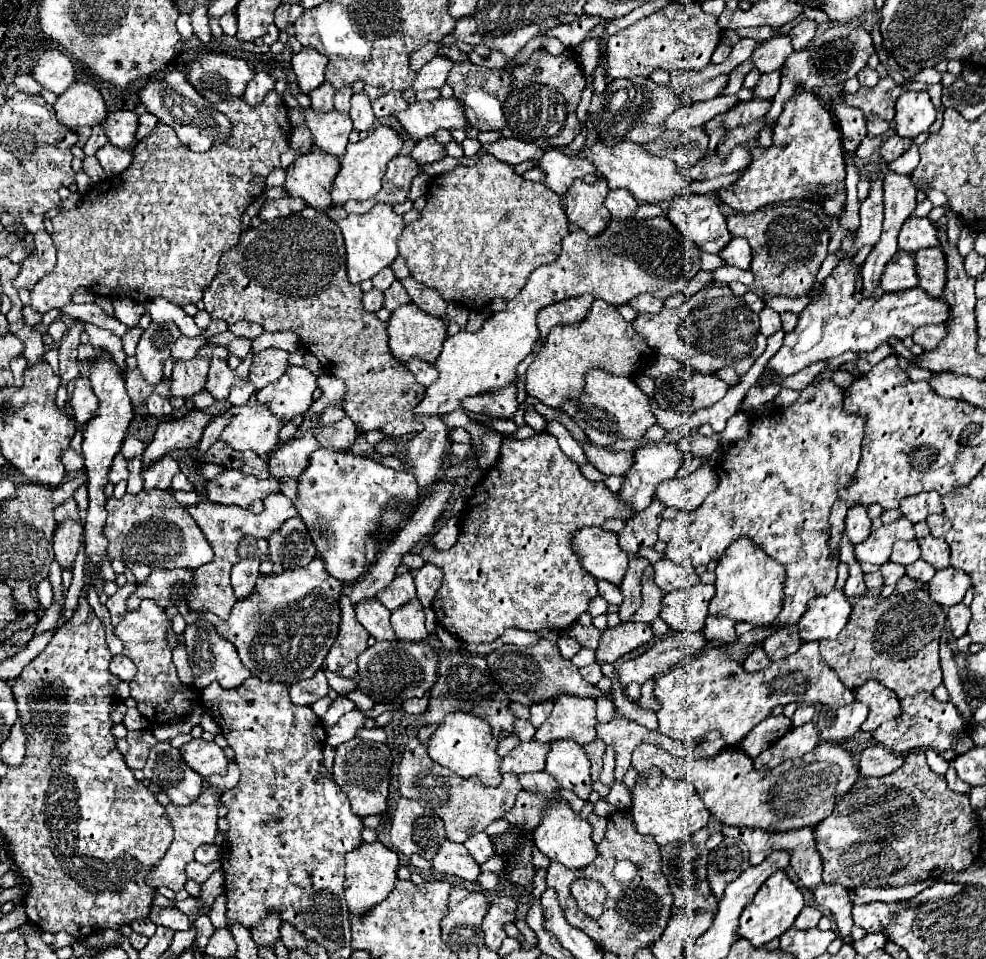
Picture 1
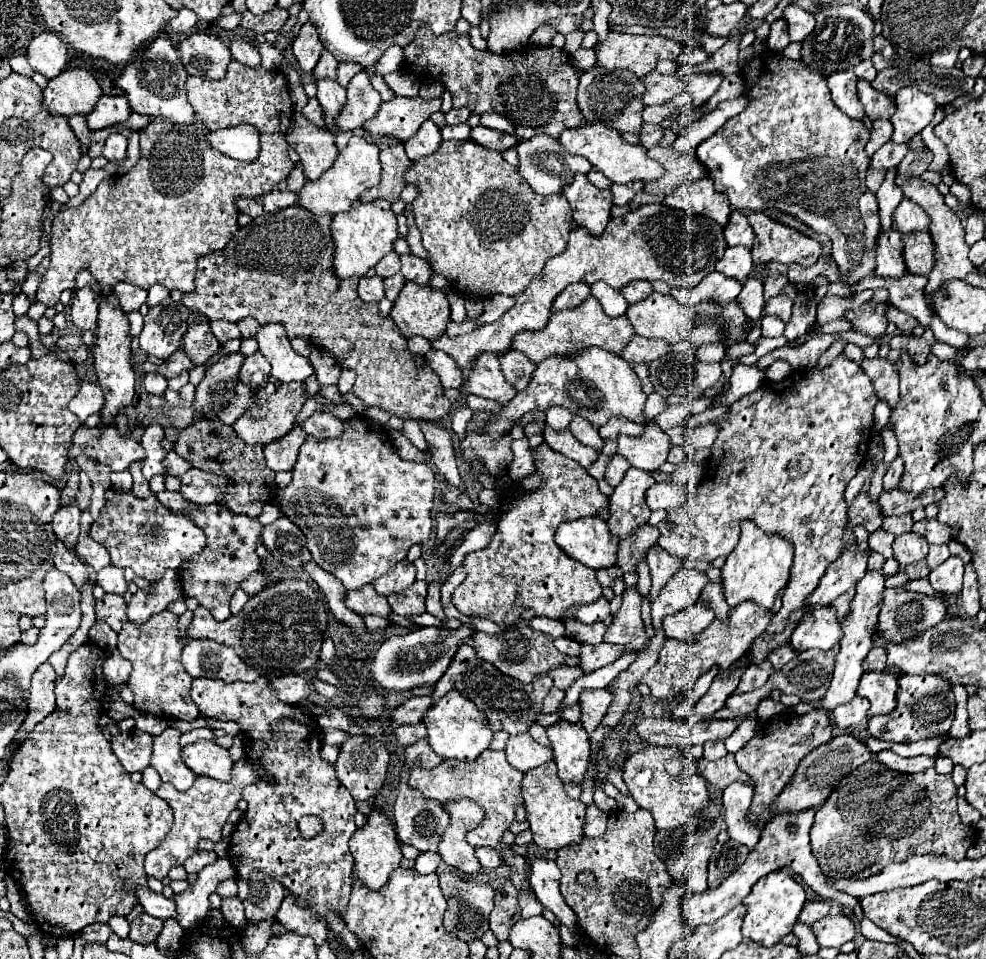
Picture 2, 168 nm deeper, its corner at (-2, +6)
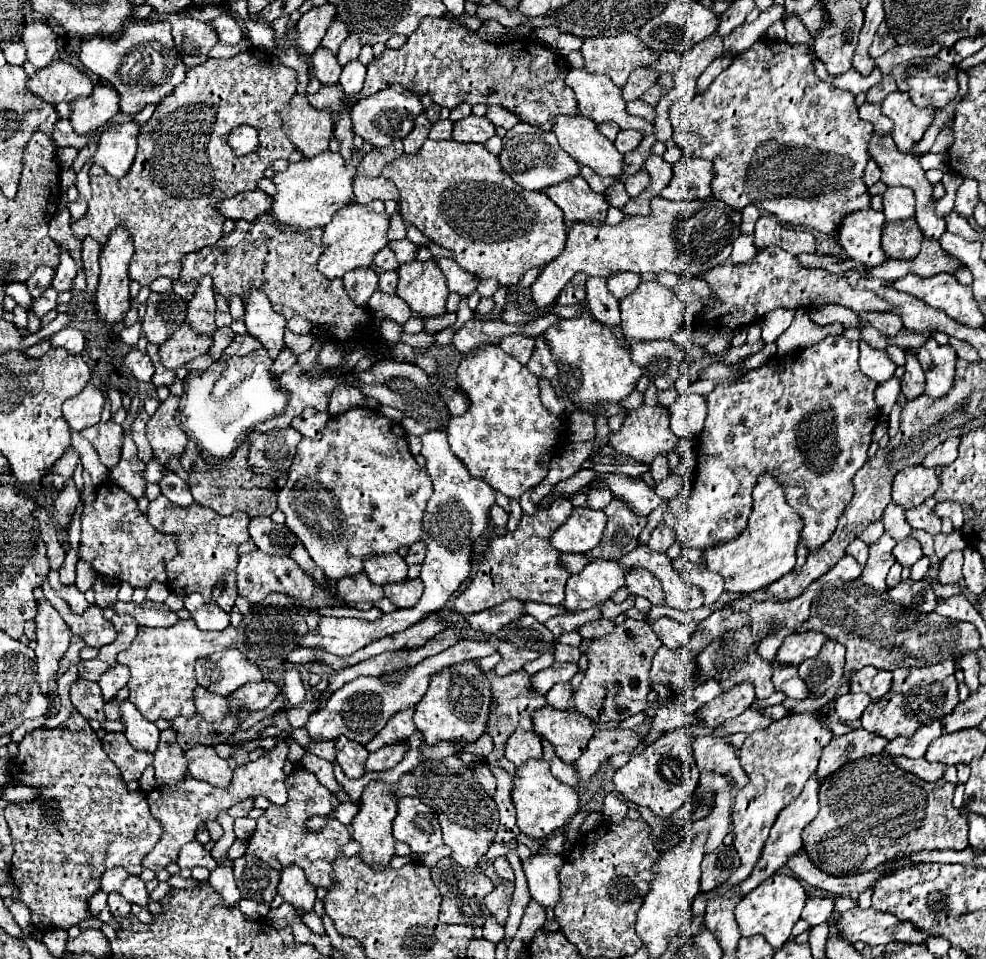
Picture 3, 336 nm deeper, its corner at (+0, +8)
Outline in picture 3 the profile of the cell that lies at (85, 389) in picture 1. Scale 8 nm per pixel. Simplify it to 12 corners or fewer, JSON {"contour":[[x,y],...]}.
{"contour":[[88,384],[62,406],[72,430],[100,422],[104,396]]}

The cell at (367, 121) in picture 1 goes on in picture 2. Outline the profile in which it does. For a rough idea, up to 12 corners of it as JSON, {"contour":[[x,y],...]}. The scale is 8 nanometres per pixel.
{"contour":[[358,72],[336,118],[342,132],[360,128],[378,112],[380,94]]}

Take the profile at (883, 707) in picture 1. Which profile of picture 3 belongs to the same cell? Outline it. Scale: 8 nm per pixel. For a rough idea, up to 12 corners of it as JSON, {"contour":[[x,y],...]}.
{"contour":[[862,668],[850,678],[850,692],[882,698],[892,672]]}

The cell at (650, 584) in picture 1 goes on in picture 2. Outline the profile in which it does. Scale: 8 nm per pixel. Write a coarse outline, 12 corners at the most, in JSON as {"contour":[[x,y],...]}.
{"contour":[[664,550],[646,554],[652,588],[648,600],[680,570],[682,560]]}

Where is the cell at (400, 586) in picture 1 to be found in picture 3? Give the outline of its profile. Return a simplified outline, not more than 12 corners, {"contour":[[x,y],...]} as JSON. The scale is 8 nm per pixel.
{"contour":[[368,554],[364,572],[374,584],[402,582],[408,566],[396,554]]}

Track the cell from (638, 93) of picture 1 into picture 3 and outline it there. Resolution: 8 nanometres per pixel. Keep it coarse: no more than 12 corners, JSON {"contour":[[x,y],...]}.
{"contour":[[570,68],[566,86],[582,116],[650,136],[654,126],[630,116],[620,88],[604,74]]}

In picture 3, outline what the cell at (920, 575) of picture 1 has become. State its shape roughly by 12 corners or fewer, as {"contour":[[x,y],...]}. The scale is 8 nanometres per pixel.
{"contour":[[960,532],[936,534],[934,550],[940,558],[968,544]]}

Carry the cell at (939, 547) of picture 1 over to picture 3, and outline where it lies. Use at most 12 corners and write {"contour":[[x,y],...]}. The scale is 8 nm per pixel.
{"contour":[[920,504],[906,510],[912,528],[932,534],[940,532],[940,518]]}

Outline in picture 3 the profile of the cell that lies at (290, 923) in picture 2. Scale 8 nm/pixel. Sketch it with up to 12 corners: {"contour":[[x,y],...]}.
{"contour":[[298,866],[280,872],[278,894],[310,912],[316,890]]}

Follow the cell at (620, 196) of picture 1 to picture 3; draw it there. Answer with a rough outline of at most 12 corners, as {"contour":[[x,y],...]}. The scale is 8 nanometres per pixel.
{"contour":[[646,170],[624,182],[630,196],[638,196],[648,184],[650,176]]}

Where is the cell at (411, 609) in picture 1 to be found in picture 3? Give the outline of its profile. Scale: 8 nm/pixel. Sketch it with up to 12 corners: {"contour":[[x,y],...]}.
{"contour":[[420,578],[386,584],[384,596],[396,608],[420,600]]}

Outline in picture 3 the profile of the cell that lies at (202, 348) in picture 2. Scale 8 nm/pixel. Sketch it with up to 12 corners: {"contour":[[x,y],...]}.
{"contour":[[204,276],[188,300],[188,324],[214,334],[212,276]]}

